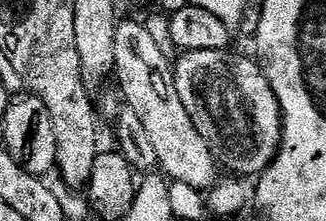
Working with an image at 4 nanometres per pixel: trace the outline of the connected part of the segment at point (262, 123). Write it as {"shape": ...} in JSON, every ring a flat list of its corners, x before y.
{"shape":[[183,52,173,62,176,89,200,135,221,156,226,156,227,163,234,168,231,170,238,175,261,175,282,146,282,107,261,64,232,52]]}

